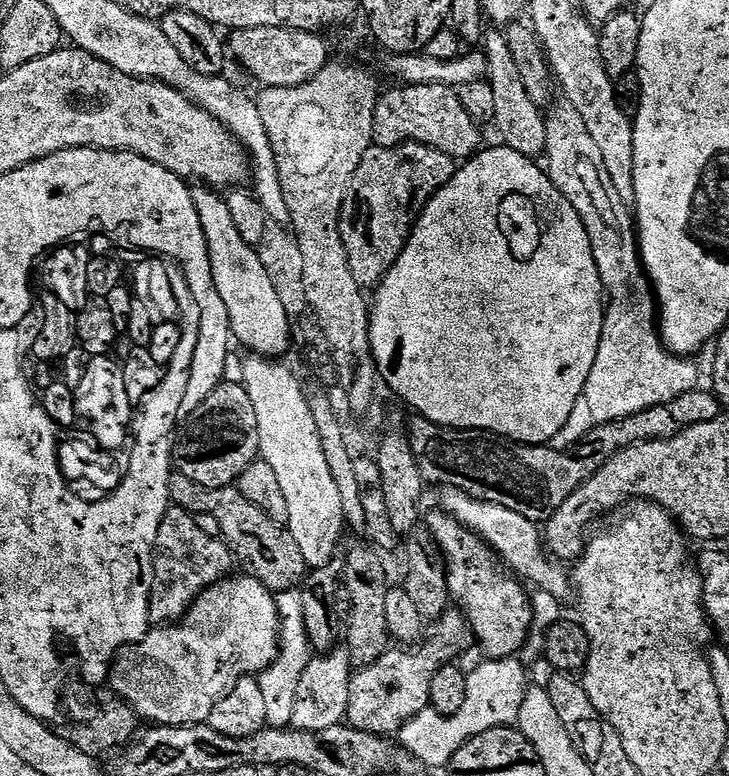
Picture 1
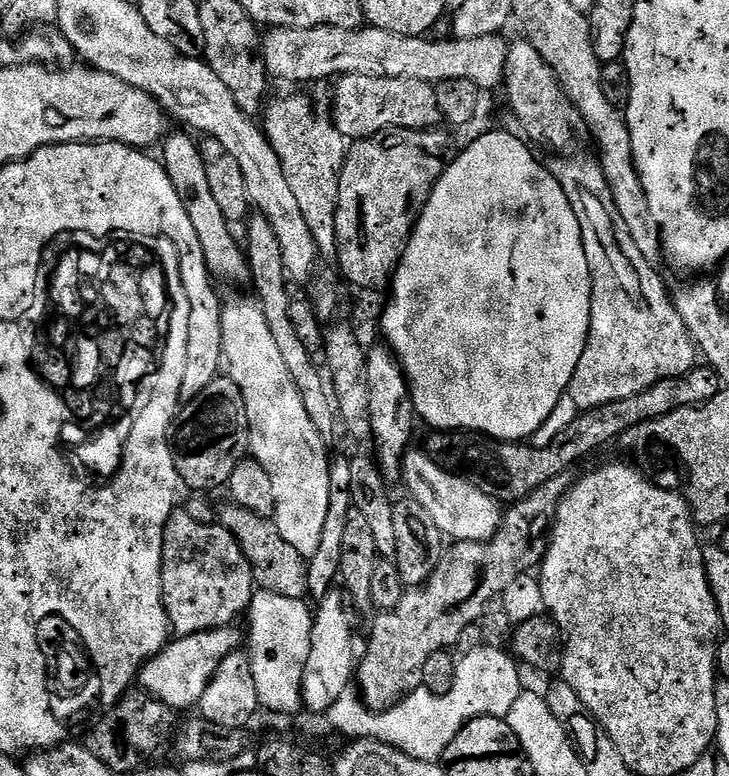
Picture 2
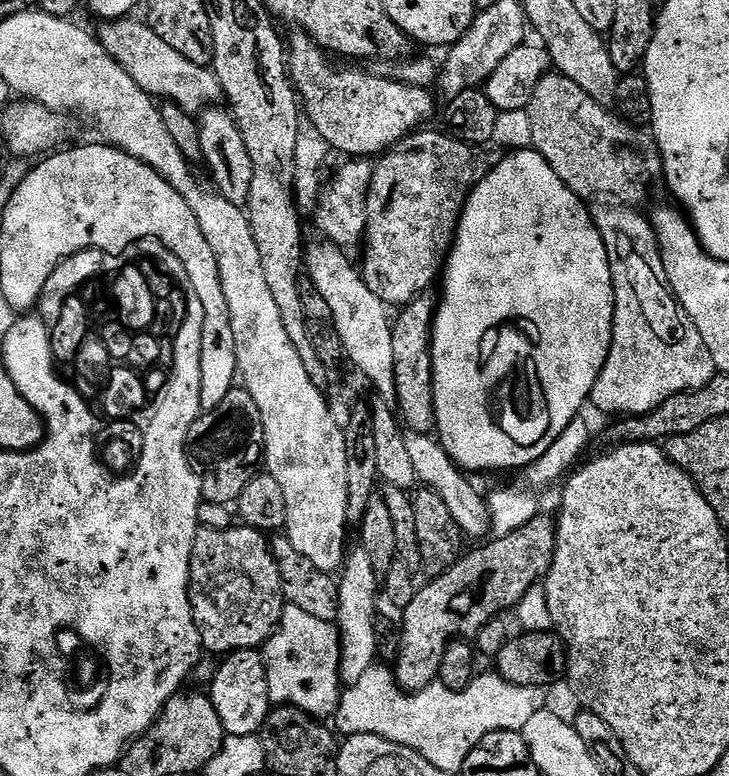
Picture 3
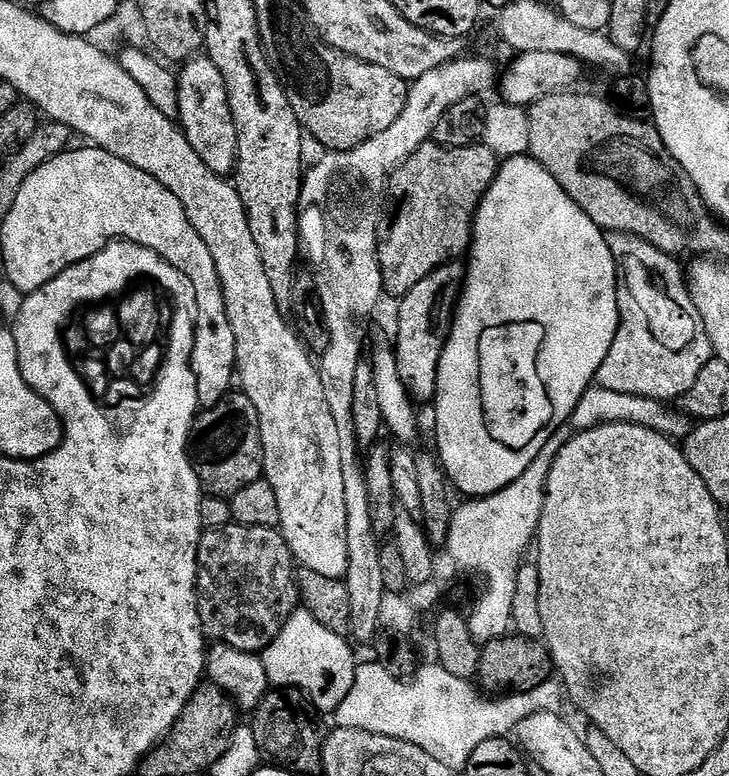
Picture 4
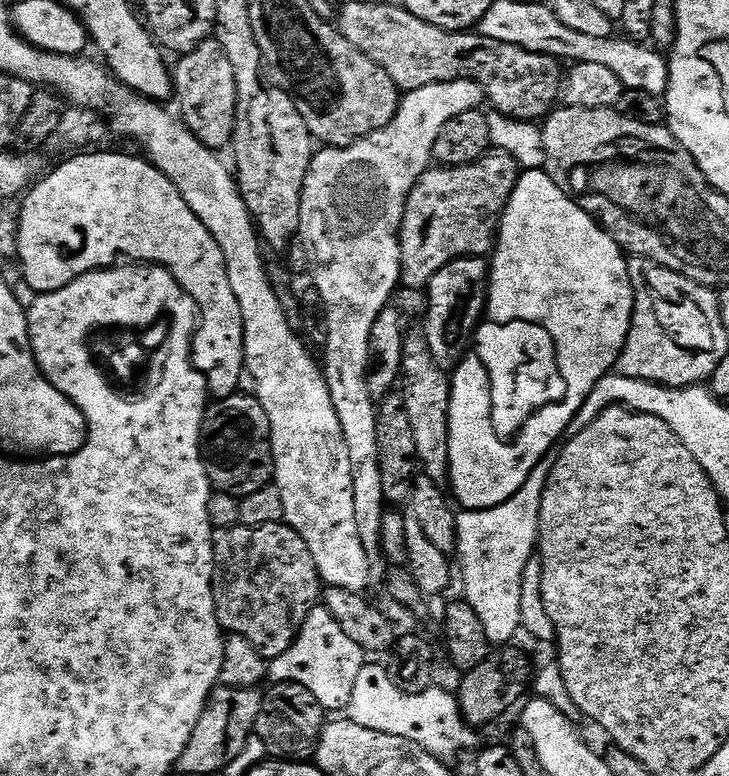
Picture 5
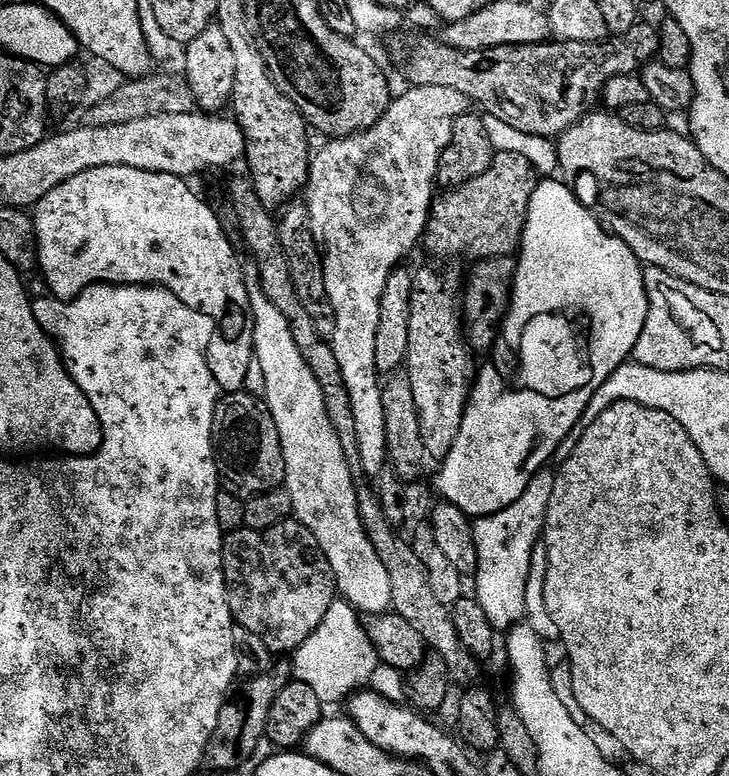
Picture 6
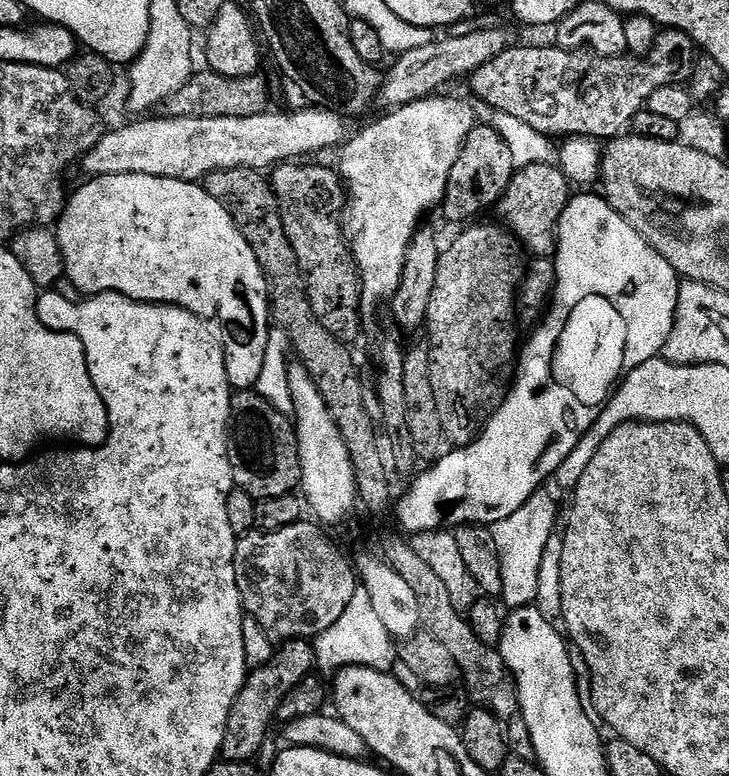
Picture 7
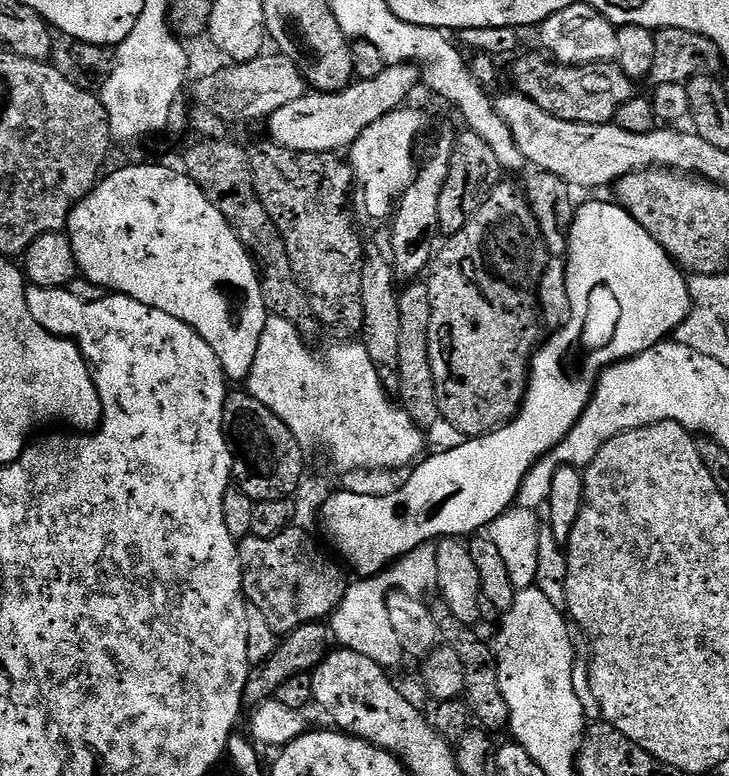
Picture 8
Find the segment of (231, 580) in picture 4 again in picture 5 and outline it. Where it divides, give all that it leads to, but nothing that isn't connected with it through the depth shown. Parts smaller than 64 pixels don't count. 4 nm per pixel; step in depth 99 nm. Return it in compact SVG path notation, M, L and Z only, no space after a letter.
M286 523L267 524L261 528L222 528L212 537L212 549L212 589L221 629L233 636L246 638L246 642L250 642L250 646L254 646L254 650L261 652L269 662L286 653L295 642L307 615L322 600L322 581L318 566L314 566L314 558L310 558L310 546L302 542L302 534L298 534Z

